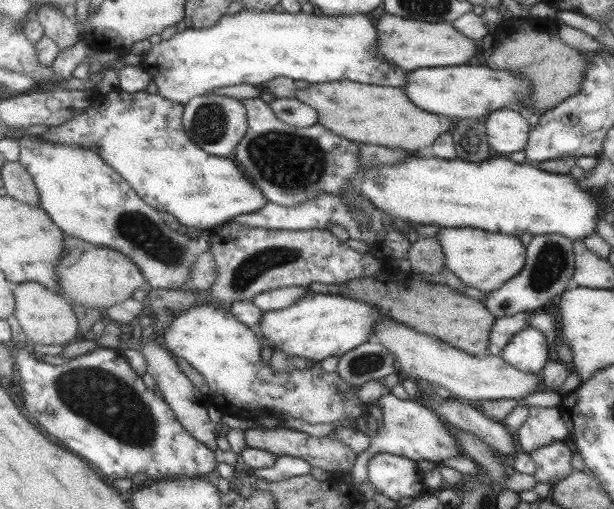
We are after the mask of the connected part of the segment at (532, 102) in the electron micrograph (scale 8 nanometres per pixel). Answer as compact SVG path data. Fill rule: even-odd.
M510 16L496 24L492 31L494 49L485 60L485 65L492 70L509 70L525 78L531 90L531 93L521 100L522 108L519 111L525 116L539 116L580 88L586 58L580 50L560 41L555 23L555 19L549 18Z

